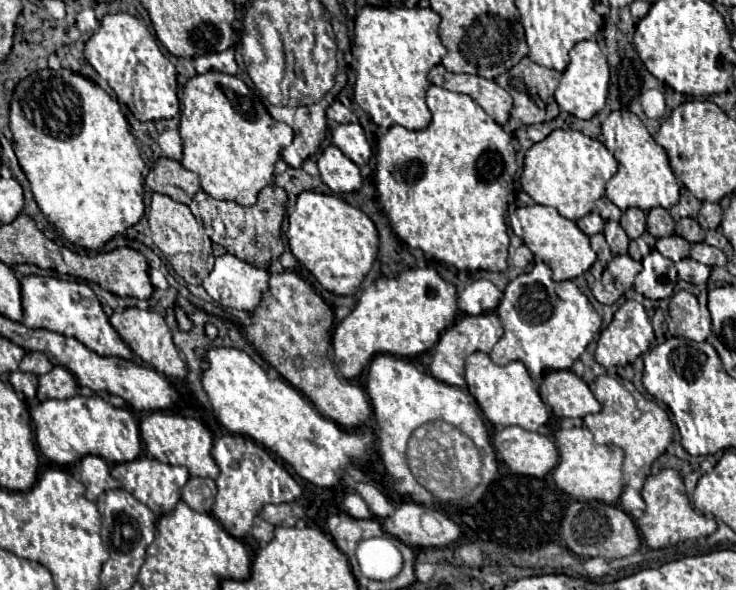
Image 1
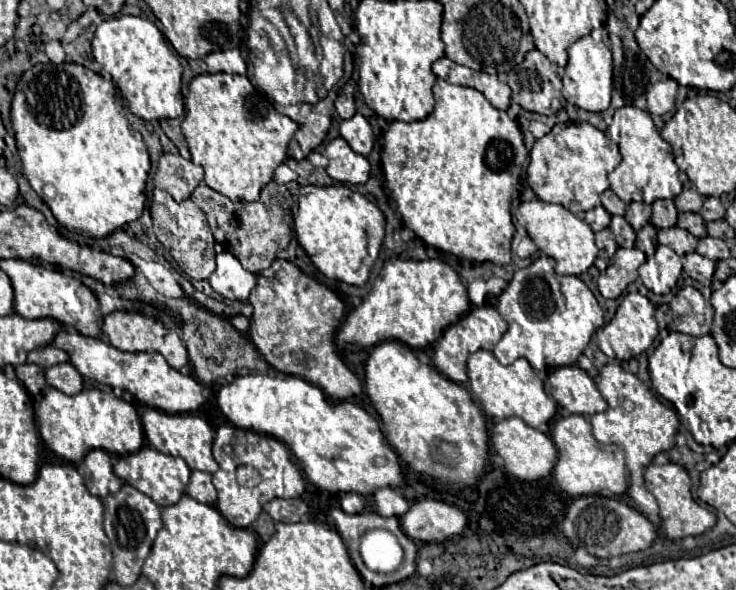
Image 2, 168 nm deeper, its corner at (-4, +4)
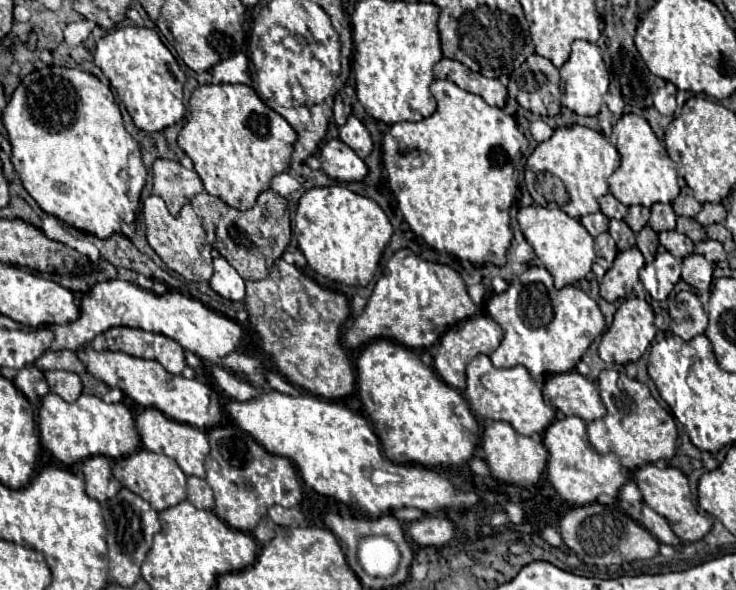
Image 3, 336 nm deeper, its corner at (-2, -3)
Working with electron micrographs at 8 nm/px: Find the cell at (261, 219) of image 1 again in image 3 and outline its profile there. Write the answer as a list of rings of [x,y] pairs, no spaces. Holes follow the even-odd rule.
[[[272,189],[260,193],[256,205],[248,211],[238,211],[226,205],[220,197],[198,193],[192,197],[192,207],[200,217],[210,245],[238,271],[238,275],[246,281],[264,279],[274,265],[276,259],[282,257],[290,243],[290,213],[288,203],[282,195]]]

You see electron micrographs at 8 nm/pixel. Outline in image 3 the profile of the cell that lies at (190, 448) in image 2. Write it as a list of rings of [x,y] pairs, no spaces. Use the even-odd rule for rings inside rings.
[[[144,409],[138,417],[136,417],[136,427],[138,433],[142,437],[142,443],[146,449],[154,451],[154,453],[164,453],[168,457],[172,457],[180,469],[184,471],[184,475],[196,475],[196,477],[206,477],[206,469],[204,469],[204,459],[210,453],[210,445],[208,445],[208,437],[204,431],[186,425],[186,423],[178,423],[170,417],[166,417],[162,411],[158,409]]]

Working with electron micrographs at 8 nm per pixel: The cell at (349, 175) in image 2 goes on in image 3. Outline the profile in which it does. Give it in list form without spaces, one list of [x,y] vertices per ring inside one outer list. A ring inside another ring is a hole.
[[[332,139],[320,149],[320,161],[324,173],[334,181],[362,181],[368,173],[364,161],[340,139]]]

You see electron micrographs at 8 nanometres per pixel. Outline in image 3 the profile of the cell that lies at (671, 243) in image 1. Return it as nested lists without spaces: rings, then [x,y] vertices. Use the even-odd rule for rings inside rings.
[[[664,231],[664,233],[658,234],[659,244],[670,251],[676,259],[684,259],[688,255],[692,255],[692,249],[694,249],[694,243],[686,237],[686,235],[680,235],[676,231]]]

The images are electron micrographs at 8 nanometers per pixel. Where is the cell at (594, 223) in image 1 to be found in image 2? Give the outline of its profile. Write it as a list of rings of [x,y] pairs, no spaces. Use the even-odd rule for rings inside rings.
[[[596,206],[596,208],[592,208],[592,210],[586,212],[584,220],[590,224],[590,228],[592,228],[594,232],[600,232],[600,230],[608,228],[608,224],[610,224],[610,214],[604,210],[604,206]]]

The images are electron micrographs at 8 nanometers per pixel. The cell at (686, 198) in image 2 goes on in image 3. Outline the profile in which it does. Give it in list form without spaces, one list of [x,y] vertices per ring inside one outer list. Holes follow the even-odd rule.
[[[682,187],[680,195],[674,199],[672,207],[674,207],[676,215],[682,215],[682,217],[696,217],[702,211],[702,205],[694,199],[694,195],[688,187]]]

